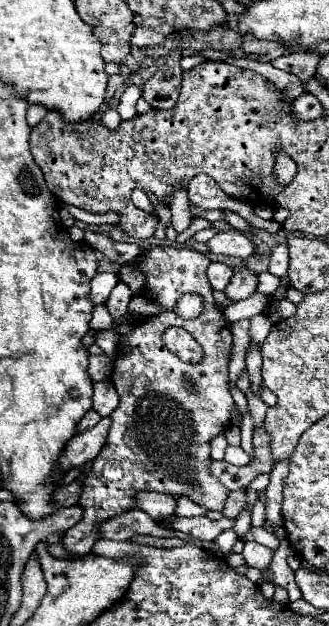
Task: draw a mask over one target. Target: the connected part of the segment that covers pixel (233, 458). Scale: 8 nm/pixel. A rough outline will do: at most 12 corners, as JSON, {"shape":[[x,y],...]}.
{"shape":[[227,447],[225,461],[247,465],[251,459],[241,447]]}

